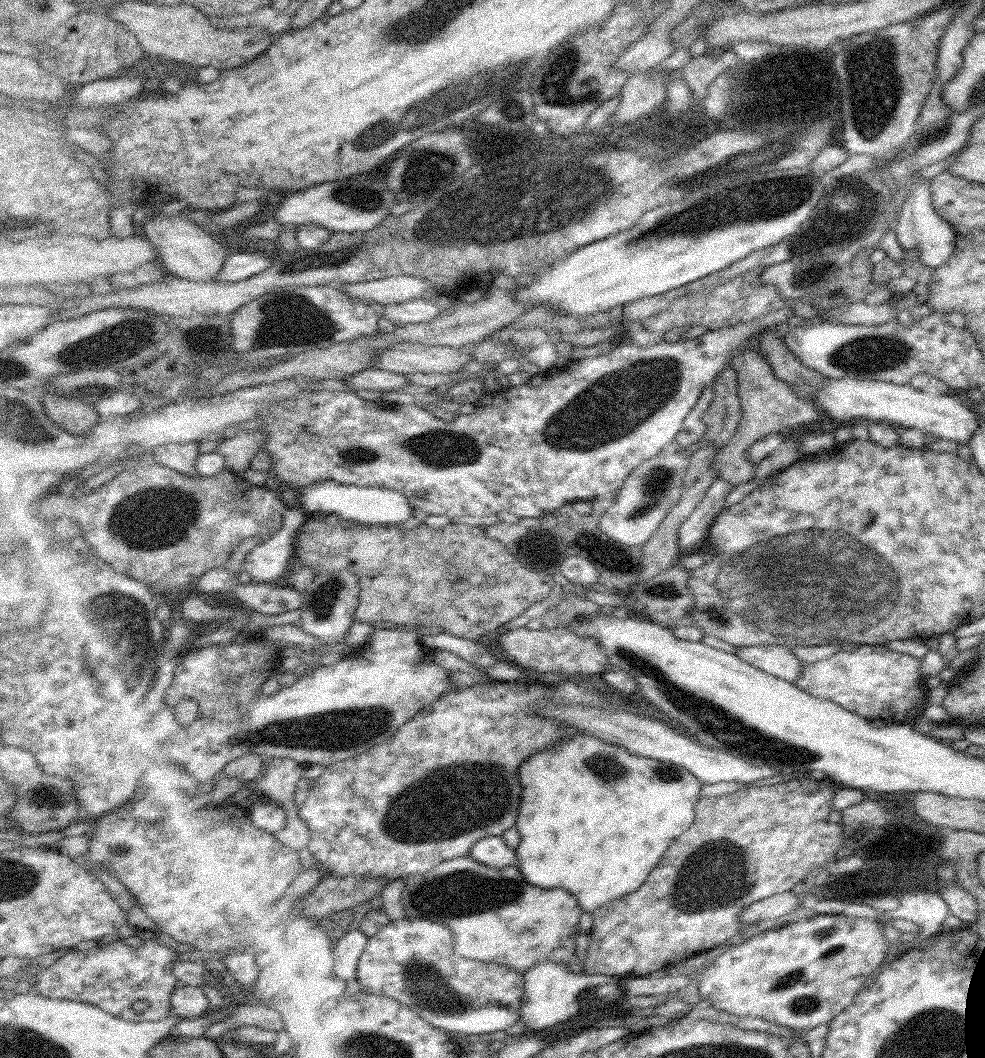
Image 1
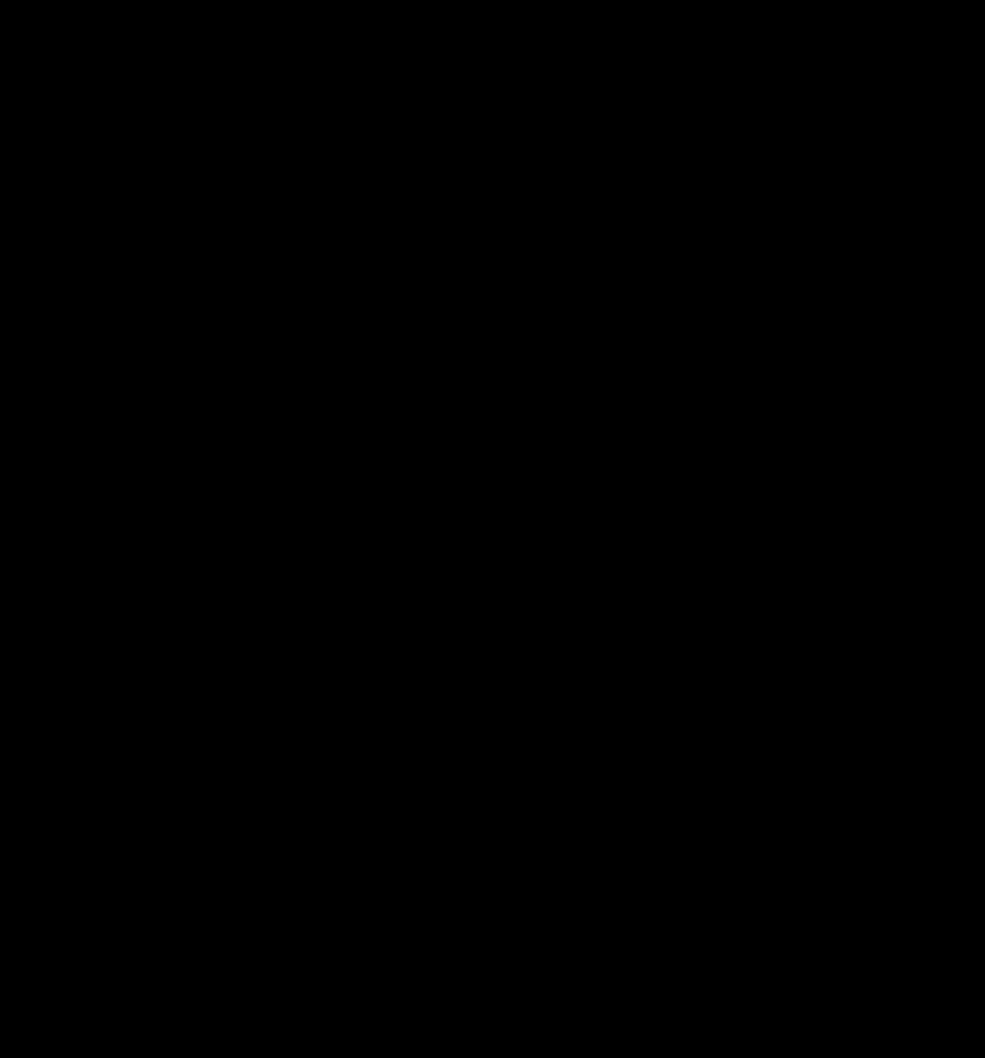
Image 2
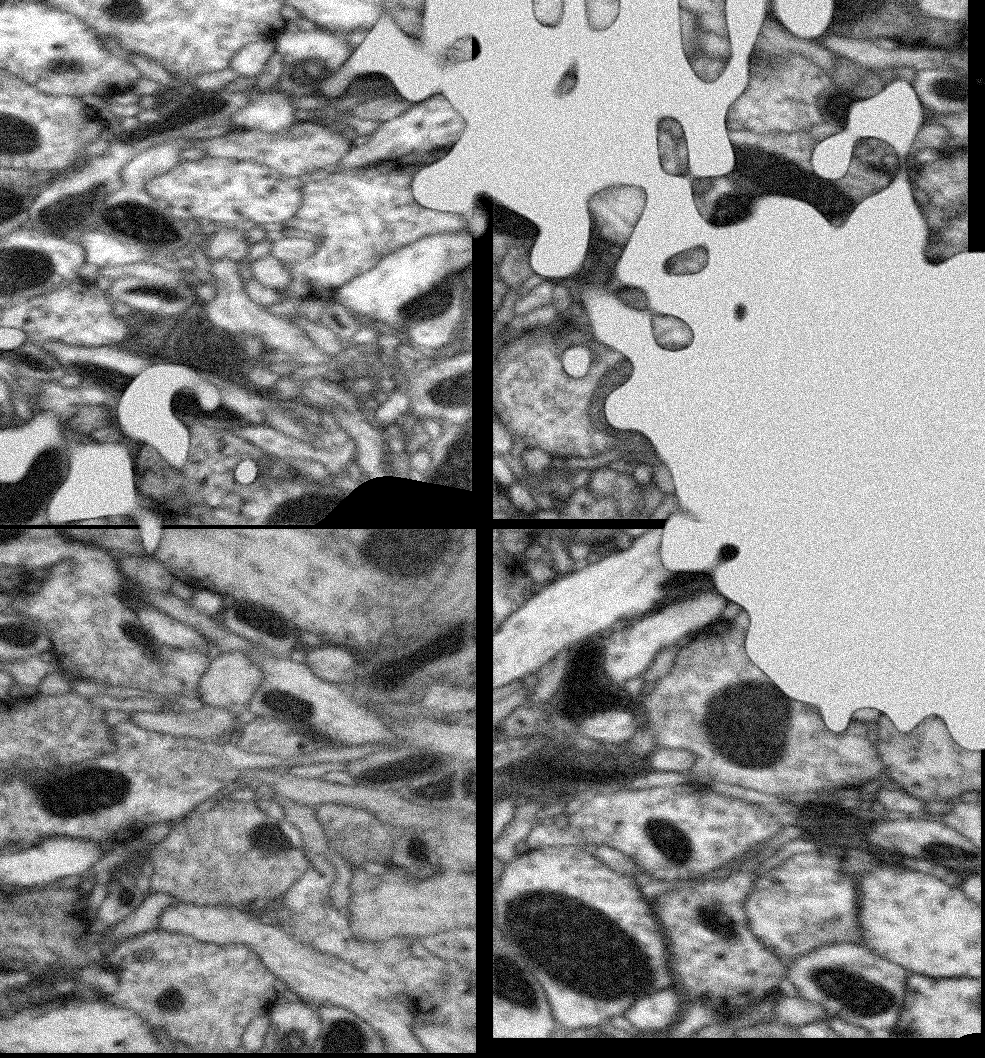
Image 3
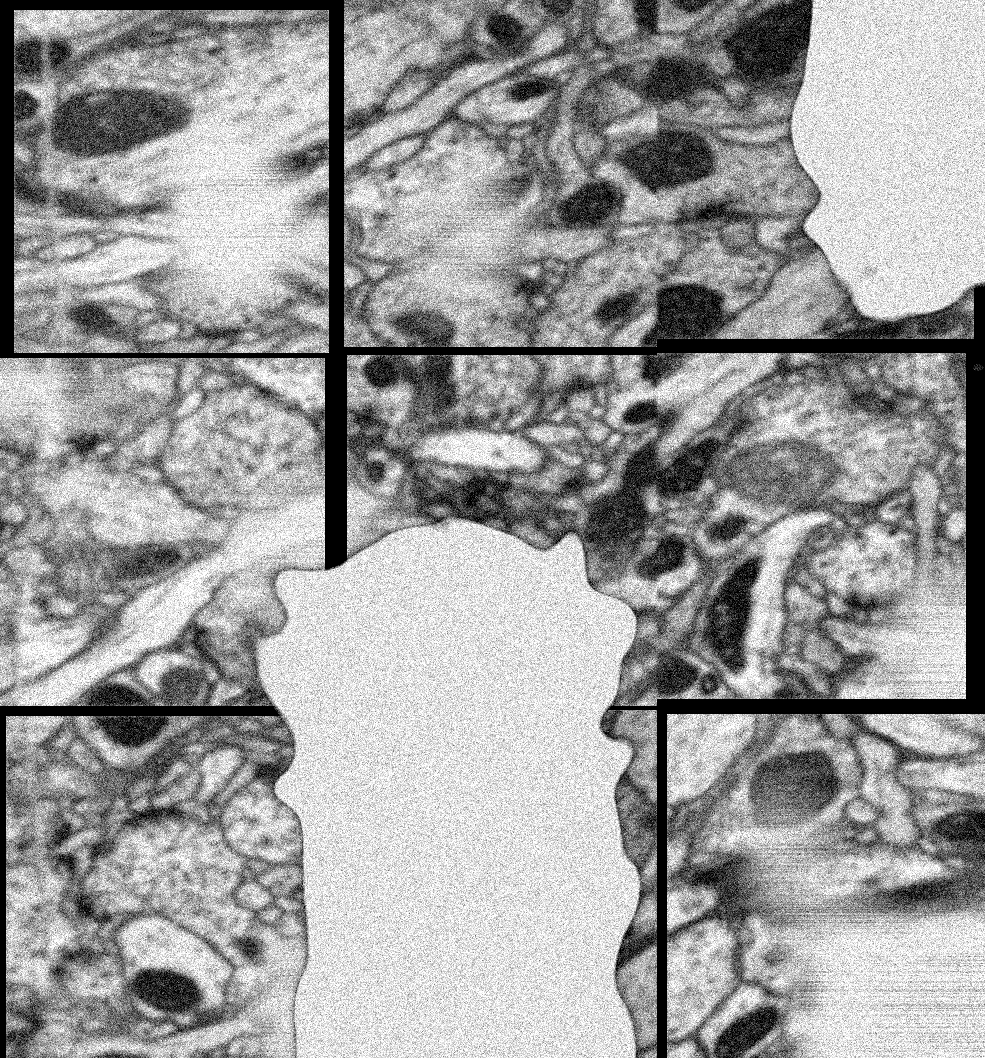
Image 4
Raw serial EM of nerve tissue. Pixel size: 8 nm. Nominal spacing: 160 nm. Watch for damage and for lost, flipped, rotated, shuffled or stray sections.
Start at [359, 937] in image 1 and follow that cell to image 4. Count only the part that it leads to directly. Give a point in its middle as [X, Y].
[283, 880]

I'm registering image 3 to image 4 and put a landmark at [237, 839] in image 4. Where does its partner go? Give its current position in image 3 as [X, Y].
[296, 201]

